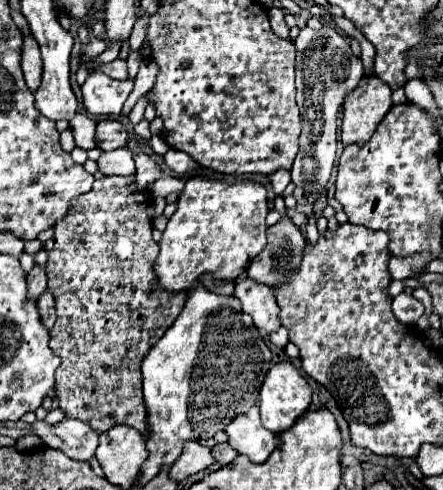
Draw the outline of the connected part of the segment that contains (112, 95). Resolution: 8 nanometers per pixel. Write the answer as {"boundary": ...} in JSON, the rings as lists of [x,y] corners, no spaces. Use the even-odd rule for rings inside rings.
{"boundary":[[[94,71],[82,85],[82,99],[88,113],[118,115],[134,89],[134,79],[114,81],[102,71]]]}

